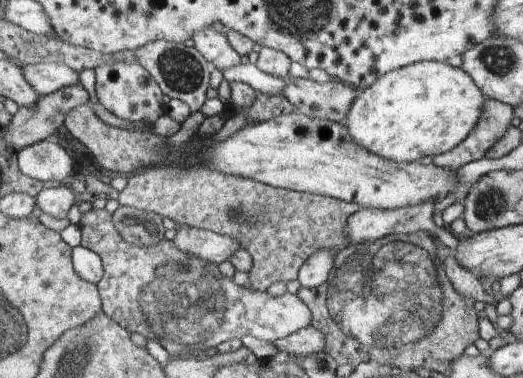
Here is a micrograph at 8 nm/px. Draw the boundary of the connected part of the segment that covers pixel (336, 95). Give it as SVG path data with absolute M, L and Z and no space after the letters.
M307 78L286 79L284 94L297 111L320 120L345 124L358 89L341 80L318 83Z

